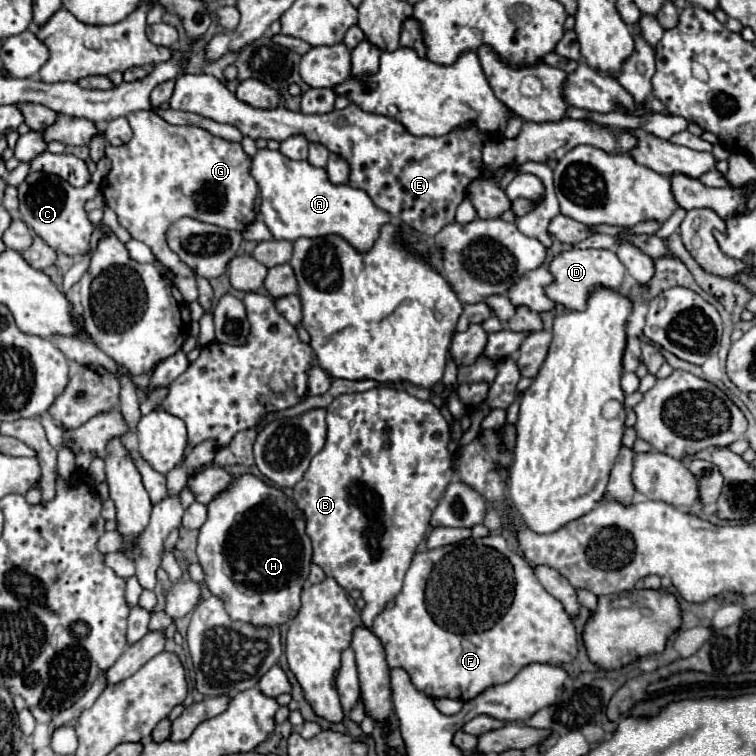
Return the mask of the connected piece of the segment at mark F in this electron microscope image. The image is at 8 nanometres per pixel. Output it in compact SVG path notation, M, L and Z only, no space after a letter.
M489 534L489 536L477 538L477 540L475 538L467 538L467 540L459 542L459 544L417 552L413 556L413 560L411 560L411 566L409 566L407 574L405 574L403 588L393 600L393 608L381 612L373 620L373 632L381 638L381 642L385 646L389 668L403 668L411 676L411 682L415 684L417 690L421 690L423 694L427 694L431 698L457 698L457 700L463 700L463 702L469 700L469 698L475 698L477 694L481 694L489 686L497 686L497 684L509 682L527 664L541 662L541 664L555 664L557 666L557 664L571 662L577 656L577 632L575 632L575 626L571 622L571 616L565 612L563 604L557 598L553 598L537 582L537 578L533 574L533 566L529 566L523 556L519 556L513 550L509 550L509 546L507 546L507 542L505 542L505 538L501 534Z

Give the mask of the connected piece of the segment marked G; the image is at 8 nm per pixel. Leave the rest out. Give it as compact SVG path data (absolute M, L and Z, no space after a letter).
M151 110L131 112L127 120L133 128L133 138L125 146L109 146L105 150L105 156L111 158L113 164L109 176L101 186L105 204L115 210L119 224L127 228L131 238L145 242L159 258L159 262L169 266L177 276L197 280L199 304L205 310L203 318L199 320L199 344L207 346L215 338L213 312L209 312L213 288L207 278L197 276L179 260L177 254L169 250L165 232L183 216L243 232L245 226L257 218L255 200L259 196L259 188L249 174L251 158L245 154L239 142L223 140L197 126L167 124Z

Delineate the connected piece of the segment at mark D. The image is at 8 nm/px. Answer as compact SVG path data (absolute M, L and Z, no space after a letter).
M571 248L571 250L559 252L547 264L547 270L553 274L553 282L545 286L545 294L553 302L563 304L567 310L583 310L589 290L597 286L609 286L613 290L619 290L625 276L625 266L619 262L617 254L613 250L597 250L597 248L587 248L587 250Z

